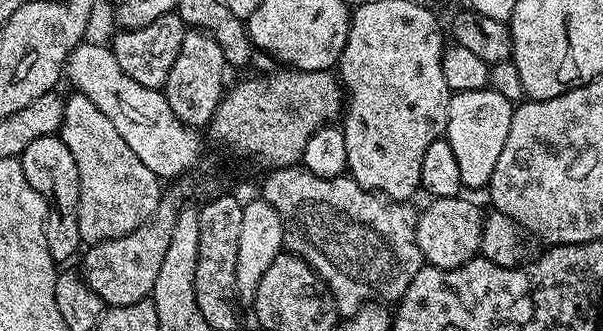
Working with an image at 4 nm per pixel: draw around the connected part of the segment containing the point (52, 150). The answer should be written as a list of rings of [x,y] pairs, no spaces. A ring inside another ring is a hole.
[[[59,135],[34,139],[30,147],[19,156],[22,171],[26,175],[26,183],[41,193],[48,203],[48,218],[44,220],[46,227],[46,247],[53,261],[63,263],[82,249],[80,232],[78,231],[78,199],[80,184],[78,183],[78,167],[74,163],[74,155],[70,155],[70,147]]]

